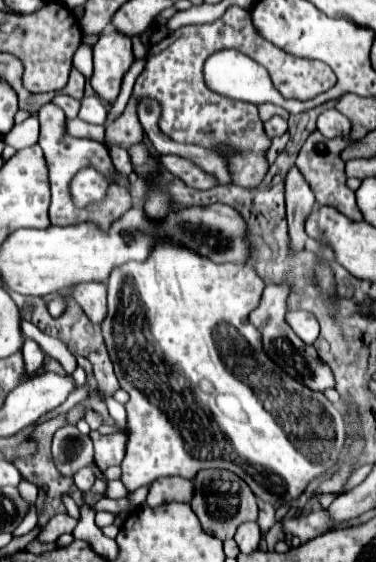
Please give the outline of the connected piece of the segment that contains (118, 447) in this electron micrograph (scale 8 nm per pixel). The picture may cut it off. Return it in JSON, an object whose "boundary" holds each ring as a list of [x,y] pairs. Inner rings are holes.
{"boundary":[[[90,431],[90,437],[94,441],[94,463],[106,471],[112,465],[120,465],[124,451],[126,451],[126,433],[114,433],[114,435],[102,435],[98,431]]]}

